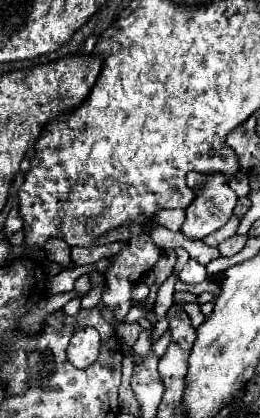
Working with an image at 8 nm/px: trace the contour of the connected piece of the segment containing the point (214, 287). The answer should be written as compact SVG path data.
M219 273L219 275L215 275L213 277L213 281L203 281L203 283L199 283L199 285L181 285L181 289L183 291L191 291L191 293L195 293L195 295L201 295L201 293L205 293L205 291L209 291L209 293L213 293L215 297L219 297L219 293L221 293L221 281L223 281L223 273Z

